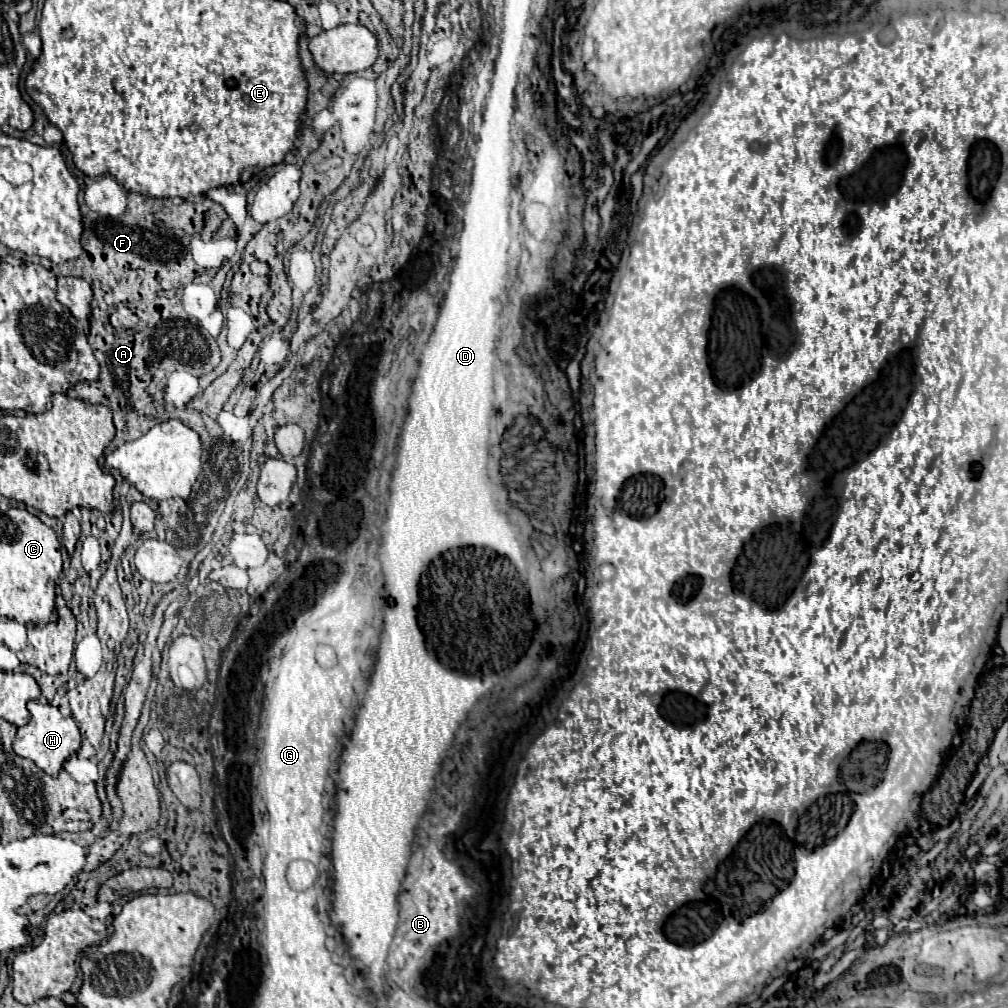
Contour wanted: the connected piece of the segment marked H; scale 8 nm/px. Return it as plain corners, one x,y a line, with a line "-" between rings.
29,702
27,704
31,718
25,726
17,728
17,736
13,742
13,750
15,754
33,760
43,772
47,774
59,774
63,762
79,748
81,744
81,734
79,728
75,724
75,720
71,716
63,716
55,706
51,704
43,704
43,702

